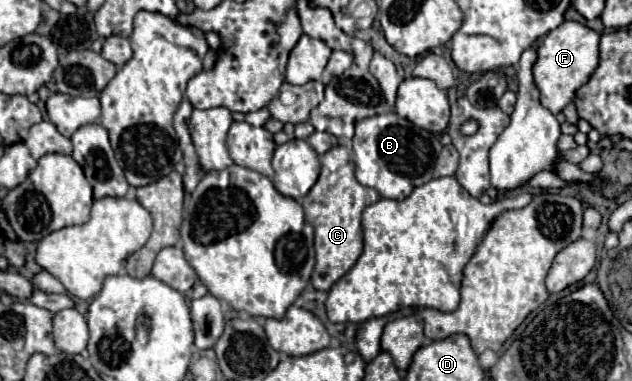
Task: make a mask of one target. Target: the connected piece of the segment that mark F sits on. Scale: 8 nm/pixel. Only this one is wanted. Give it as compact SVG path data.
M566 19L554 31L546 33L546 37L542 37L538 47L538 61L532 71L534 71L534 83L540 91L540 101L554 115L558 115L568 103L574 101L574 93L578 91L578 87L582 87L598 67L600 61L598 43L600 43L600 33L586 27L584 23L570 19Z

